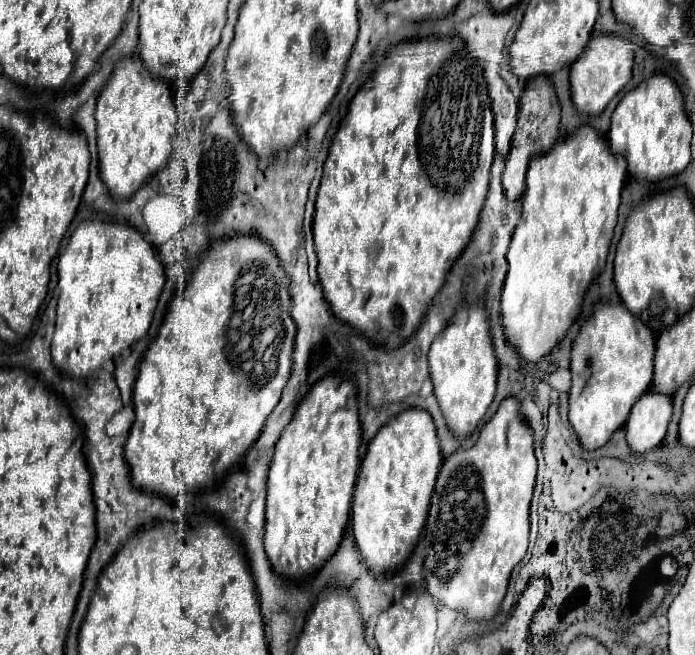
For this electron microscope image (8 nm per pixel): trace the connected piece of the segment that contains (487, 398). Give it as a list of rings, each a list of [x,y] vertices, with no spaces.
[[[473,303],[457,309],[451,325],[431,345],[429,371],[449,431],[459,437],[469,437],[487,413],[497,383],[497,357],[491,343],[489,317],[483,307]]]

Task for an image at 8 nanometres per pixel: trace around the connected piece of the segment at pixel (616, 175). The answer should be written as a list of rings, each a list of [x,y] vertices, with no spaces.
[[[581,127],[575,135],[553,145],[549,153],[533,157],[527,171],[527,189],[523,193],[523,215],[507,251],[509,269],[501,295],[505,335],[525,361],[539,361],[561,343],[581,313],[587,287],[605,269],[625,175],[625,157],[611,153],[607,141],[593,127]]]

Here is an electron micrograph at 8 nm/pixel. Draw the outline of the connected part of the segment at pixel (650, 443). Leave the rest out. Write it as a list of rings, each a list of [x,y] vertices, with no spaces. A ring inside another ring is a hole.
[[[647,391],[633,405],[625,423],[627,445],[633,453],[647,453],[663,443],[673,413],[671,397],[657,391]]]

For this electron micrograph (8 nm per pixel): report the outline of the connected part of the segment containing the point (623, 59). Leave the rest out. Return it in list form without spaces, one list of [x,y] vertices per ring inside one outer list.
[[[593,35],[581,57],[571,65],[571,99],[579,113],[601,115],[609,101],[627,85],[633,69],[631,41],[615,35]]]

